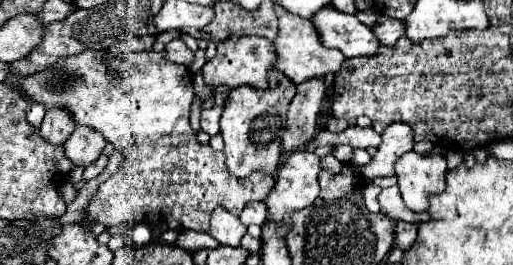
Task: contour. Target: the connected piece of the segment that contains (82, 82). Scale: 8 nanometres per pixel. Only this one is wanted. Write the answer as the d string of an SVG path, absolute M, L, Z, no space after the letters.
M104 52L78 54L72 58L60 58L56 66L42 70L40 74L32 74L20 80L20 90L28 94L32 100L42 102L44 106L66 106L74 114L74 122L82 126L92 126L102 132L114 148L126 154L124 164L116 170L116 174L98 186L98 192L84 206L82 218L78 224L84 230L92 230L94 224L114 226L122 222L158 222L166 218L176 218L188 230L206 232L210 222L210 212L216 206L226 208L230 214L238 216L248 202L264 200L274 188L276 180L266 174L252 174L252 178L232 178L224 166L224 154L214 152L208 144L200 144L196 134L190 128L190 106L194 100L192 88L192 72L176 62L166 60L164 52L136 52L130 56L132 72L128 76L108 74L102 64Z

